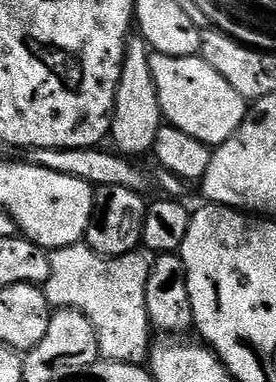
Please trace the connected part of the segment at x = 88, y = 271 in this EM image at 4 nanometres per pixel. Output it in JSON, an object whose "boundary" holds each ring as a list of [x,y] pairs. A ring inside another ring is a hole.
{"boundary":[[[84,242],[70,247],[58,247],[50,254],[51,273],[49,280],[43,284],[43,290],[50,308],[74,307],[82,311],[95,325],[97,349],[102,360],[110,363],[144,364],[151,350],[151,324],[147,313],[147,277],[150,260],[141,253],[131,255],[100,255],[90,249]]]}

